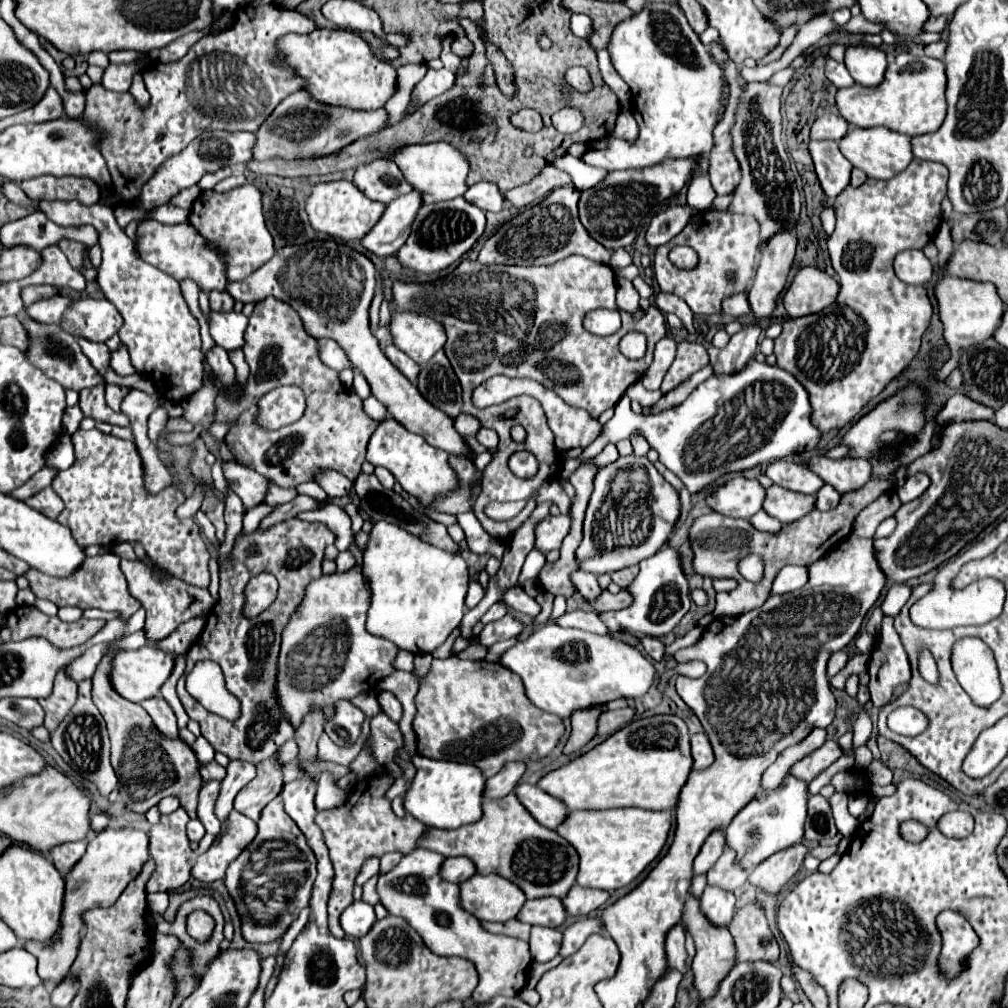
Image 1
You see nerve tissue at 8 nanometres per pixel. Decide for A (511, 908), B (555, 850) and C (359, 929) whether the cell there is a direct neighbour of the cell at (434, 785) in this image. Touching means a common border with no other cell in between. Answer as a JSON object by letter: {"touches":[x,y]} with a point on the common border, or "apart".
{"A":"apart","B":{"touches":[475,821]},"C":"apart"}

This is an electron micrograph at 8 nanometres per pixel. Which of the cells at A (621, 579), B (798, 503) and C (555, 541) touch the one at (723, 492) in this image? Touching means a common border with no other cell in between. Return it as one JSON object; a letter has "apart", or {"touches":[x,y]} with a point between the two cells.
{"A":"apart","B":{"touches":[764,499]},"C":"apart"}

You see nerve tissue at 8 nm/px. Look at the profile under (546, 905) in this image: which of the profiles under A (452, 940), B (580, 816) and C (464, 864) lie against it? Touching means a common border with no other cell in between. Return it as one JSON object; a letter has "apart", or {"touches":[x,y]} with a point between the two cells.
{"A":"apart","B":"apart","C":"apart"}

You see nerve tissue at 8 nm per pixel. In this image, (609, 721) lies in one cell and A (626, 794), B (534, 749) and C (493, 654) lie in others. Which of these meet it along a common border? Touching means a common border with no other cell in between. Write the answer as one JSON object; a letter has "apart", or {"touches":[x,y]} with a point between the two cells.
{"A":{"touches":[620,728]},"B":"apart","C":"apart"}

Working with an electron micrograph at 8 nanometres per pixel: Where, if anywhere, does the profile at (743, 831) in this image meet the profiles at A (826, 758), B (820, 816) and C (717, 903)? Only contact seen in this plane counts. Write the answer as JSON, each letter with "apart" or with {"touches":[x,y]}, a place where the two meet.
{"A":{"touches":[799,779]},"B":{"touches":[805,818]},"C":"apart"}

